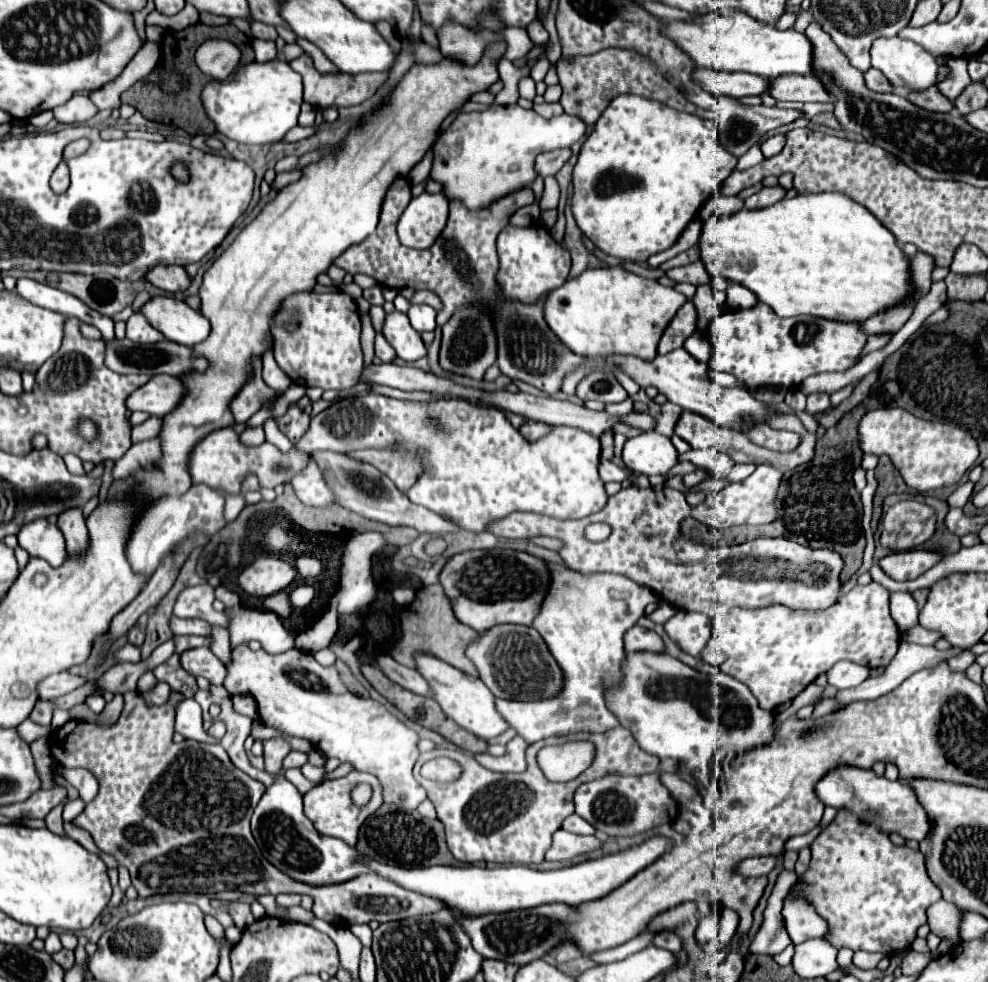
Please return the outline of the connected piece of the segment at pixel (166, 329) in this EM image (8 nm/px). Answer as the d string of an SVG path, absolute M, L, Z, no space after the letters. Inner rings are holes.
M154 296L142 308L140 314L164 334L164 338L178 344L200 344L210 334L210 322L192 310L184 300L170 296Z

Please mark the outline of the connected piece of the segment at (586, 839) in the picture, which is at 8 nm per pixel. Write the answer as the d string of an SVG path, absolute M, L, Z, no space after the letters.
M556 830L552 846L546 852L546 860L572 860L580 854L598 850L604 842L598 836L580 836L566 830Z

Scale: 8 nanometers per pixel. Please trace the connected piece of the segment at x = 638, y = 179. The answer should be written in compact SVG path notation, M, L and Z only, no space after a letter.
M616 96L616 100L604 110L604 116L596 120L580 148L572 172L574 220L582 234L602 252L620 260L646 262L652 254L668 250L678 240L704 202L714 196L720 190L720 184L732 174L736 160L738 158L718 142L718 126L714 120L676 112L644 96Z

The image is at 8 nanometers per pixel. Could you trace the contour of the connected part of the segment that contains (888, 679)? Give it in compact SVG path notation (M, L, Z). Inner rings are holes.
M902 642L896 656L892 658L888 668L880 676L868 678L864 684L860 684L852 690L838 690L836 700L840 704L850 704L856 700L876 700L876 698L892 692L894 688L898 688L914 672L918 672L922 668L932 668L938 662L956 656L958 652L962 652L962 650L952 648L948 652L940 652L932 646L918 646L918 644Z

